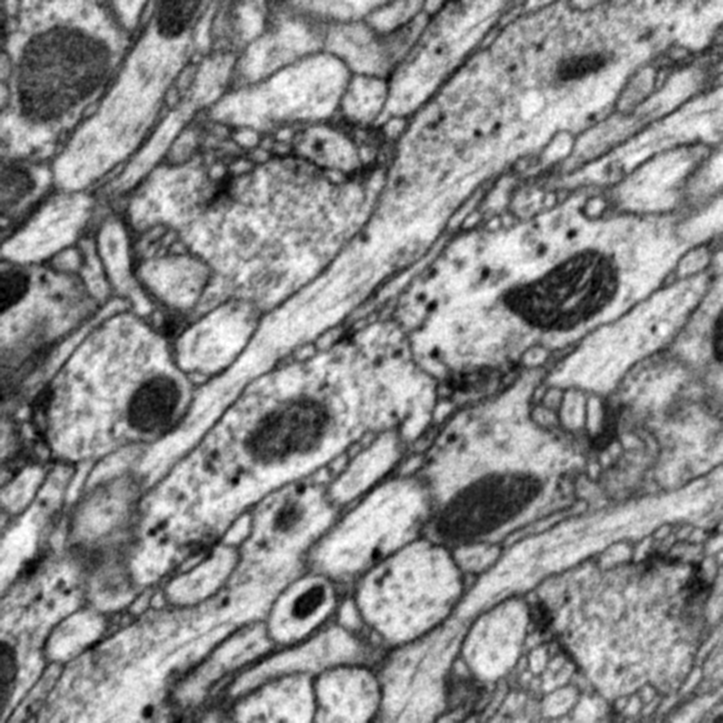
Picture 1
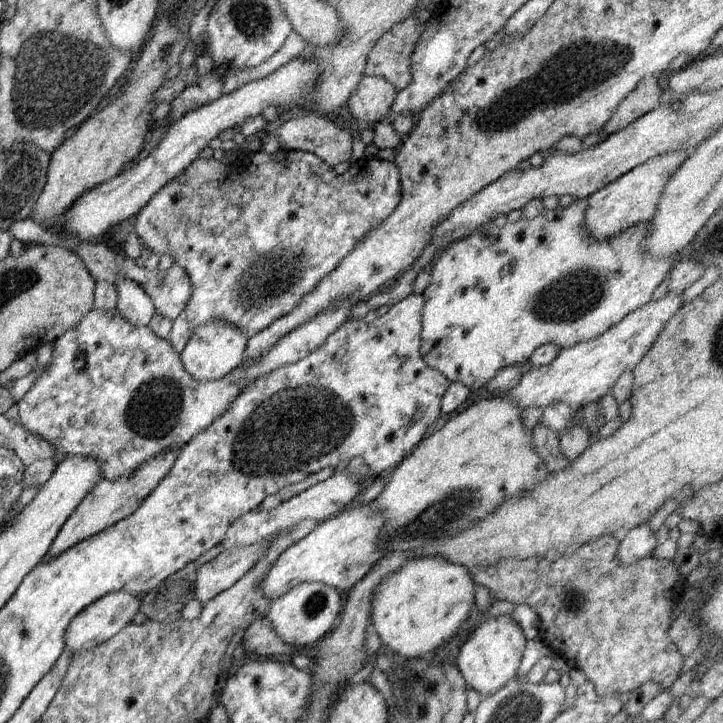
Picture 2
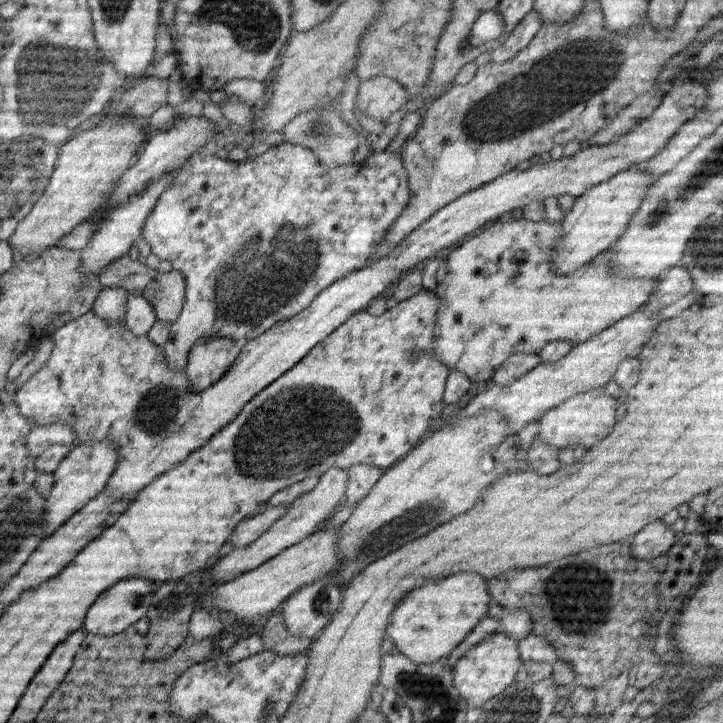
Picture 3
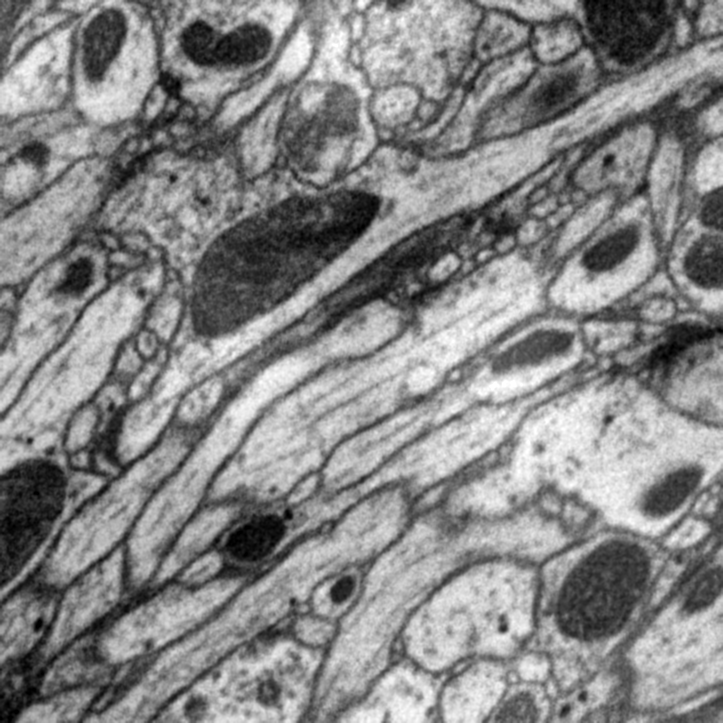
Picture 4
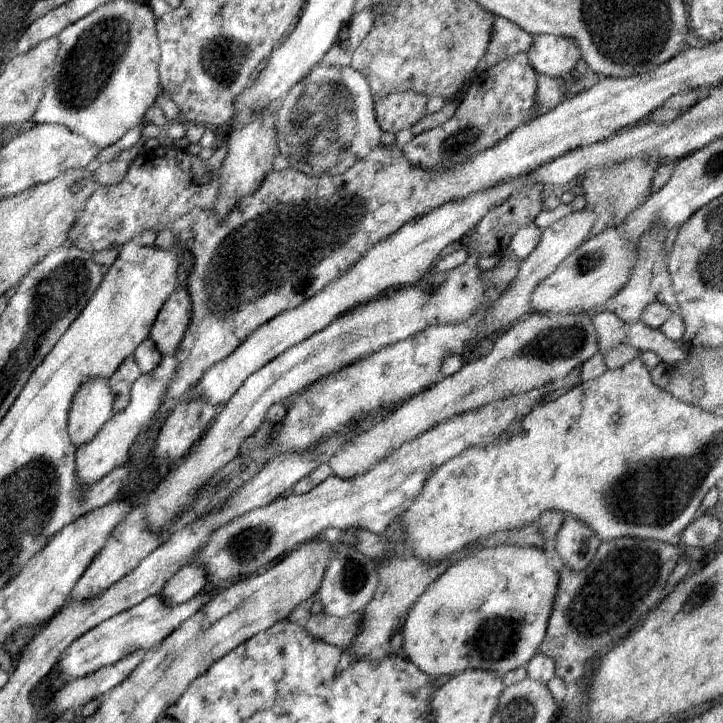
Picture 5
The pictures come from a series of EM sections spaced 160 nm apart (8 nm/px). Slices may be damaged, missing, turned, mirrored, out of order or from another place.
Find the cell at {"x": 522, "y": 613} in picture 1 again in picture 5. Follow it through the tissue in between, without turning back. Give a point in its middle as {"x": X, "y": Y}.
{"x": 463, "y": 709}

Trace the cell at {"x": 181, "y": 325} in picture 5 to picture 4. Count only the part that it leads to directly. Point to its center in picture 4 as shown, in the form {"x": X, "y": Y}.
{"x": 162, "y": 321}

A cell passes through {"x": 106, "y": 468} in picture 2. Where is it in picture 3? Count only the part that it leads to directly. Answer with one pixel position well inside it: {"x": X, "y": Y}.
{"x": 102, "y": 380}

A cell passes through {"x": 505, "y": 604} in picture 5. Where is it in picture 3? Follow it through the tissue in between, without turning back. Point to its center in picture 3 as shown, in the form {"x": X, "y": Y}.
{"x": 433, "y": 619}

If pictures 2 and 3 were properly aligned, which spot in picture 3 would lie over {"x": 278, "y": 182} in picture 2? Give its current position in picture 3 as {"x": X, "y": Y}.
{"x": 278, "y": 182}

